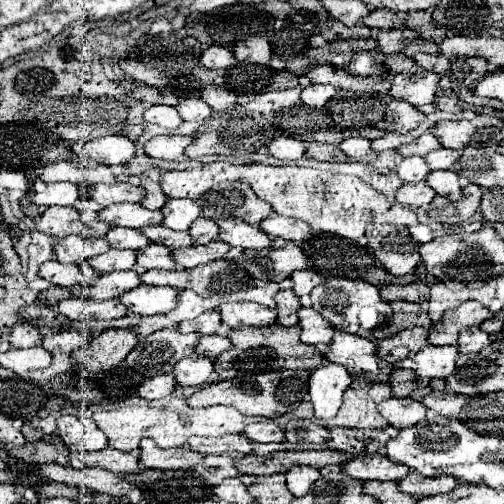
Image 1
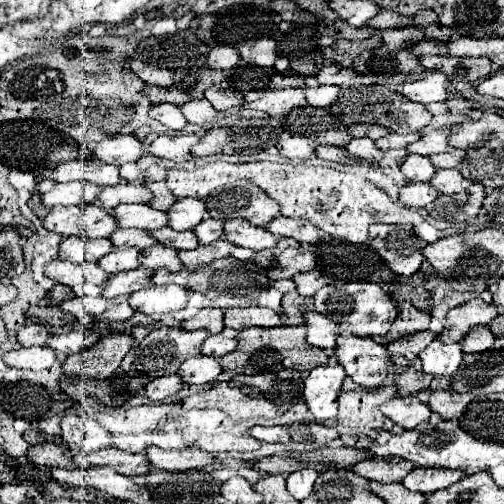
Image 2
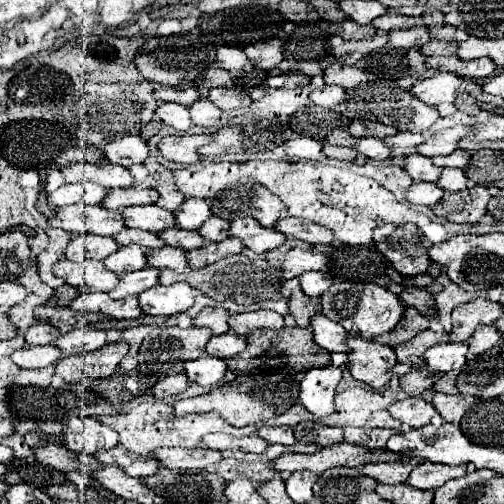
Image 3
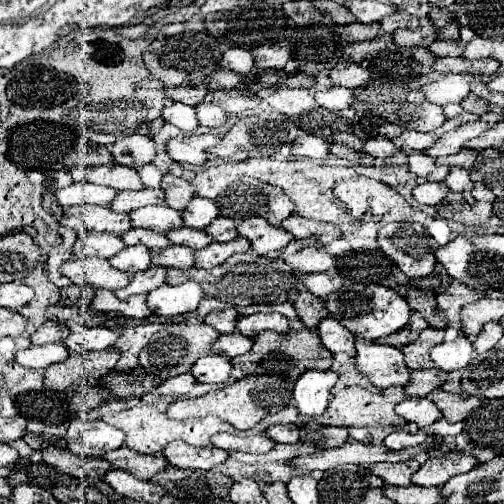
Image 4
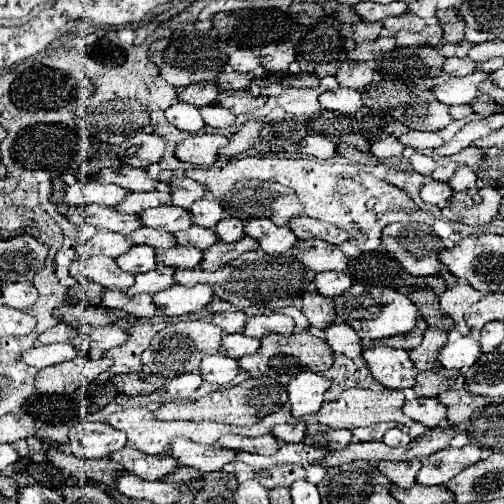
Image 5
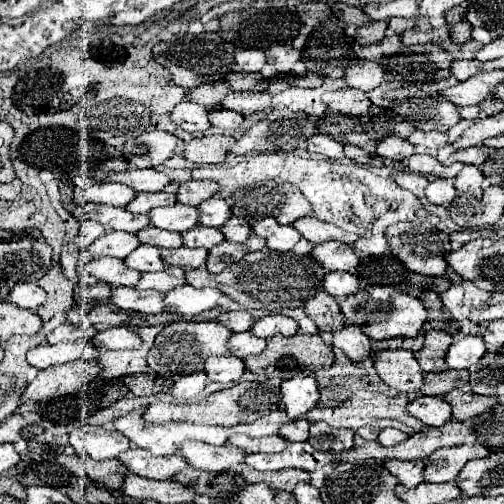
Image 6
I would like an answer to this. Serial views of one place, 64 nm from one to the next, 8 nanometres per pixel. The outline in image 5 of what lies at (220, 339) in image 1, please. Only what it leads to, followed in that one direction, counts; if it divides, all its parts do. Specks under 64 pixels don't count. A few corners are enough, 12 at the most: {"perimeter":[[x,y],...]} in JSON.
{"perimeter":[[226,334],[220,352],[232,358],[252,354],[260,340]]}

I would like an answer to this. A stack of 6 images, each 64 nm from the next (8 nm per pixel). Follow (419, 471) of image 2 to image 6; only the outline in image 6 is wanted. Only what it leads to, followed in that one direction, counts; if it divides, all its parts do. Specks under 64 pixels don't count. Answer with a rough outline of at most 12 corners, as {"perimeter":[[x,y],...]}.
{"perimeter":[[482,444],[440,448],[424,460],[424,482],[452,482]]}

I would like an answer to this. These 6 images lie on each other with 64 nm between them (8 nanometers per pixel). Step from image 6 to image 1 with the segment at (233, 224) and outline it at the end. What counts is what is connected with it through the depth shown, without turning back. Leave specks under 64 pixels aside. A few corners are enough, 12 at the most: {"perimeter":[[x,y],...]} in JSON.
{"perimeter":[[202,216],[188,228],[194,244],[218,238],[218,224]]}

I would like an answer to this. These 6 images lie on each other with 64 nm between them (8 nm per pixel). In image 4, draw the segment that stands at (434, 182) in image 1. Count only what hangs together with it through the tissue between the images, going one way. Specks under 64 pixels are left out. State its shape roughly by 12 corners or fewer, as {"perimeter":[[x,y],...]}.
{"perimeter":[[450,168],[444,184],[452,192],[472,190],[466,168]]}

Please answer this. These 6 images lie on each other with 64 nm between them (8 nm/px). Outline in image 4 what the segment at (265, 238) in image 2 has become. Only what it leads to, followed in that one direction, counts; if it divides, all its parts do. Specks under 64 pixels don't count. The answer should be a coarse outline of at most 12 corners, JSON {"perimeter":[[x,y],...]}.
{"perimeter":[[264,218],[236,226],[260,256],[276,256],[292,238]]}

